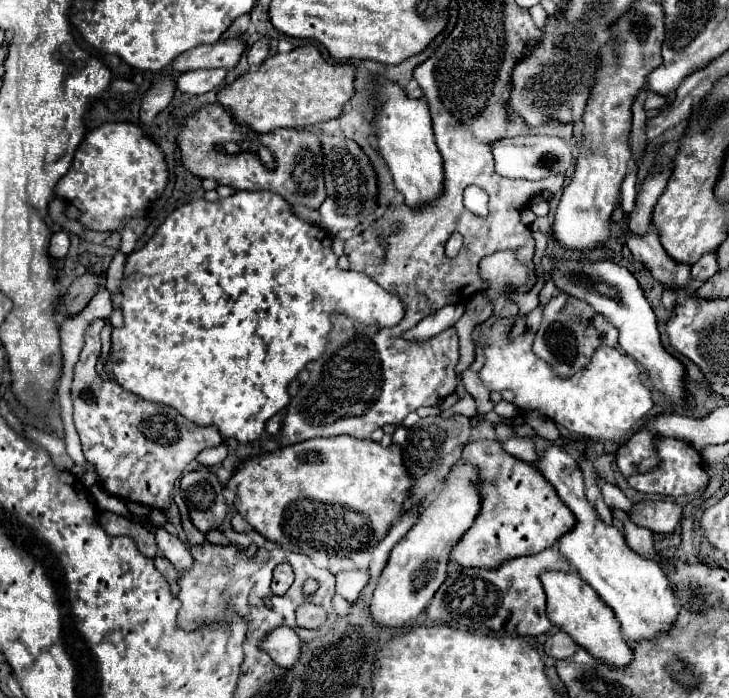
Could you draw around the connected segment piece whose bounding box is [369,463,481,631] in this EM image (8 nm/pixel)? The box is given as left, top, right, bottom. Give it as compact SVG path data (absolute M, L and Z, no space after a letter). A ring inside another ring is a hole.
M455 463L453 471L449 471L449 475L445 477L443 491L431 501L419 521L393 547L389 555L387 567L383 569L377 581L377 589L369 605L375 627L401 631L415 623L415 619L425 611L425 607L433 599L439 585L445 581L449 551L475 521L479 513L479 503L481 497L477 493L477 471L471 465ZM419 573L425 575L423 587L417 587Z

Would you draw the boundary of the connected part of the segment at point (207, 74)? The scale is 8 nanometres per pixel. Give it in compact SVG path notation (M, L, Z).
M225 69L183 73L183 75L177 75L175 89L181 93L189 93L189 95L201 95L201 93L207 93L207 91L219 87L223 83L225 75L227 75Z

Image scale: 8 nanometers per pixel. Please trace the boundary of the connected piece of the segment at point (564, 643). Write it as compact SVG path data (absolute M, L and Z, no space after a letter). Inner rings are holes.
M557 631L553 637L549 637L545 641L545 653L553 659L567 659L567 657L573 657L573 653L577 651L579 647L575 645L575 641L565 635L563 631Z

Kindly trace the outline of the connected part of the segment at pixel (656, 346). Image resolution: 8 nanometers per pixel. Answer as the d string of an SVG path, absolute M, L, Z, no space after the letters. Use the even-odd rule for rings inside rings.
M557 261L553 267L553 279L561 291L587 301L589 305L593 305L597 309L597 313L605 315L619 329L619 345L623 347L623 351L647 369L651 383L667 397L669 403L673 403L673 405L683 403L683 399L685 399L683 365L663 349L663 345L659 341L655 313L653 313L651 305L647 303L637 279L625 267L619 267L609 261L597 261L597 263ZM599 285L607 285L609 295L599 293L597 291Z

